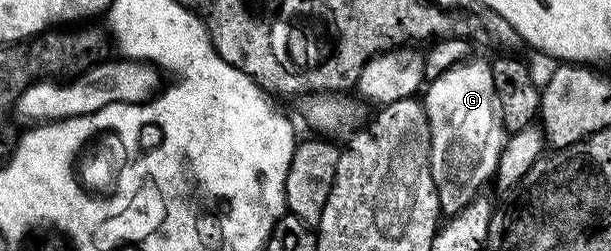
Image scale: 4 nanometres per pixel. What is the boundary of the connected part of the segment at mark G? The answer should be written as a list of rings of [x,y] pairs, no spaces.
[[[470,58],[447,68],[441,76],[428,80],[423,102],[429,122],[429,164],[431,177],[437,186],[437,196],[446,216],[457,215],[468,203],[482,194],[481,186],[494,178],[504,148],[507,132],[497,114],[497,90],[491,81],[491,69],[486,60]]]

